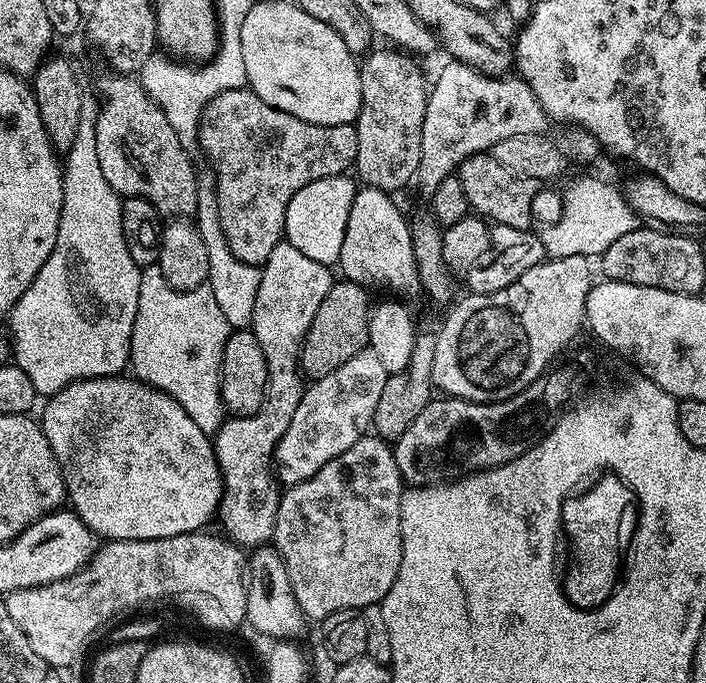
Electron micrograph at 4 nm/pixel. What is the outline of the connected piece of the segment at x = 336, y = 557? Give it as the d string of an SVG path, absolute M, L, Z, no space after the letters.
M365 434L360 437L358 442L354 442L354 446L350 446L350 450L342 450L342 454L338 454L338 458L326 462L326 466L322 466L322 470L318 470L318 474L283 489L280 505L278 506L278 518L274 522L271 543L286 566L286 574L290 578L294 598L309 621L322 622L335 612L350 610L351 608L362 610L371 604L379 604L390 590L390 586L394 586L394 578L398 578L398 566L402 566L400 503L405 494L406 485L404 479L400 476L398 462L394 458L392 450L393 445L389 441L381 440L375 434Z

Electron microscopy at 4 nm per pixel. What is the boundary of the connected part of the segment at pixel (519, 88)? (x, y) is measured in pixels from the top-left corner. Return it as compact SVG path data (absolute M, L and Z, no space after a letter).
M448 62L430 84L415 183L420 184L424 198L430 198L438 182L453 175L467 156L487 153L510 134L543 133L544 123L546 117L534 90L519 75L488 76L468 64Z

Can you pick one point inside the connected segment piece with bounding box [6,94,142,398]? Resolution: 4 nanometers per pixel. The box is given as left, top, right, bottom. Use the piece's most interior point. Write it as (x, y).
(75, 322)

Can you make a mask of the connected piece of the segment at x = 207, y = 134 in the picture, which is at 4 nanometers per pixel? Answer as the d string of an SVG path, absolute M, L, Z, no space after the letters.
M247 86L235 88L234 90L226 90L222 94L218 94L207 104L200 116L198 144L201 149L204 147L204 152L208 155L208 160L212 163L213 170L216 171L216 176L214 175L214 191L216 201L218 202L218 218L222 226L222 234L226 234L226 242L230 246L234 258L257 266L263 266L266 258L270 258L270 250L274 250L274 246L278 246L284 240L286 206L290 206L290 198L294 198L294 194L298 194L298 190L302 190L302 186L306 186L318 178L330 178L330 174L345 175L355 165L356 155L358 154L358 134L356 133L355 124L318 126L310 122L302 122L302 118L294 118L294 114L286 114L282 110L278 110L274 106L262 102L262 98L258 98L258 94L254 94L251 88Z

